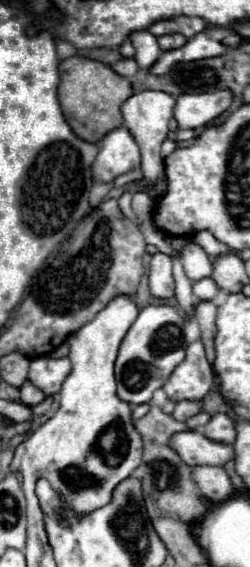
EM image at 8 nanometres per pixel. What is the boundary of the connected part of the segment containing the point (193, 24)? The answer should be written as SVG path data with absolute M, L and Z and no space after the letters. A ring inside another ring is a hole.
M173 17L173 19L165 19L159 23L153 23L149 27L149 31L155 37L167 35L167 33L181 33L187 39L195 37L197 33L201 33L207 27L207 21L203 21L201 17Z

